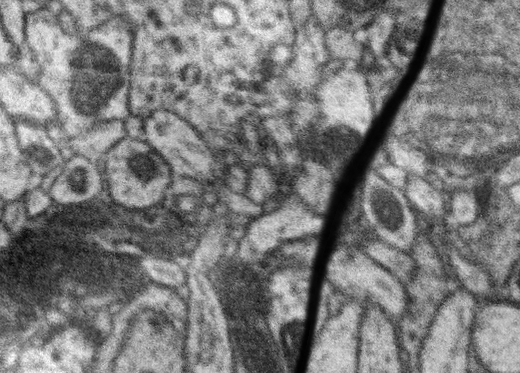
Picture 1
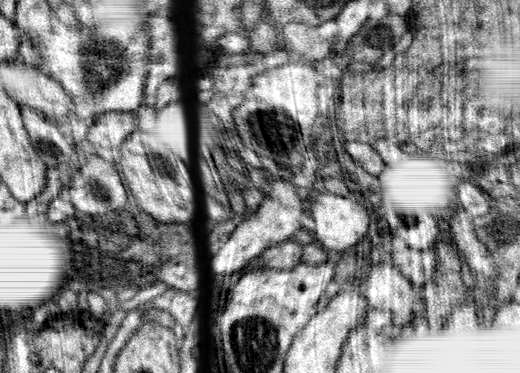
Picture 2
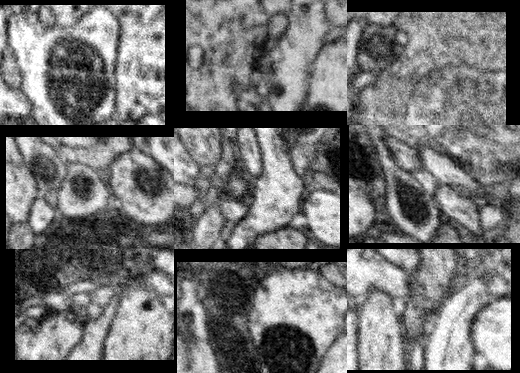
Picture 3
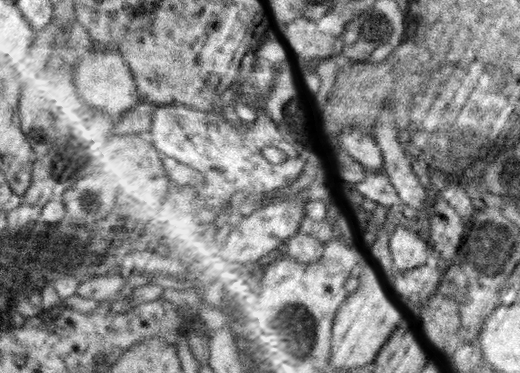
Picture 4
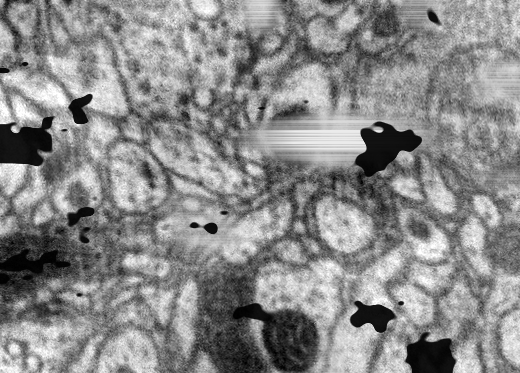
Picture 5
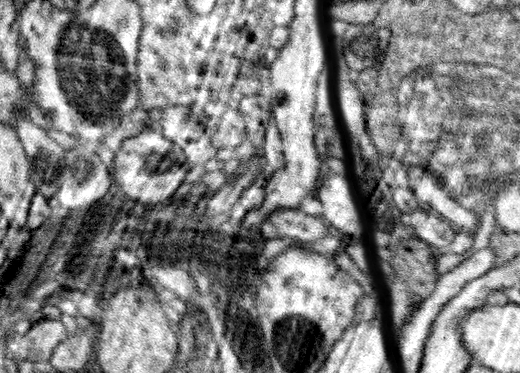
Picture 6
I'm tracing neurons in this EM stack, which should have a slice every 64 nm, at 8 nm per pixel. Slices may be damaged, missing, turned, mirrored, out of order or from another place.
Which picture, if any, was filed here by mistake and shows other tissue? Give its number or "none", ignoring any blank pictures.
none

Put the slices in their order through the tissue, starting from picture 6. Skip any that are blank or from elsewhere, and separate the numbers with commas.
6, 3, 1, 2, 5, 4

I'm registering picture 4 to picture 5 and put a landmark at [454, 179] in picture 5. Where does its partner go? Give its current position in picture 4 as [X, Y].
[428, 177]

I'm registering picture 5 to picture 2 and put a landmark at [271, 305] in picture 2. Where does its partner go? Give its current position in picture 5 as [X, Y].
[297, 299]

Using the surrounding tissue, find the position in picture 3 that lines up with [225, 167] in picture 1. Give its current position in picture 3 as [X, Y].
[209, 174]

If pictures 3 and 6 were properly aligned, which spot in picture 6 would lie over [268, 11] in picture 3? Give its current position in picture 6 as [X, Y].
[272, 24]

